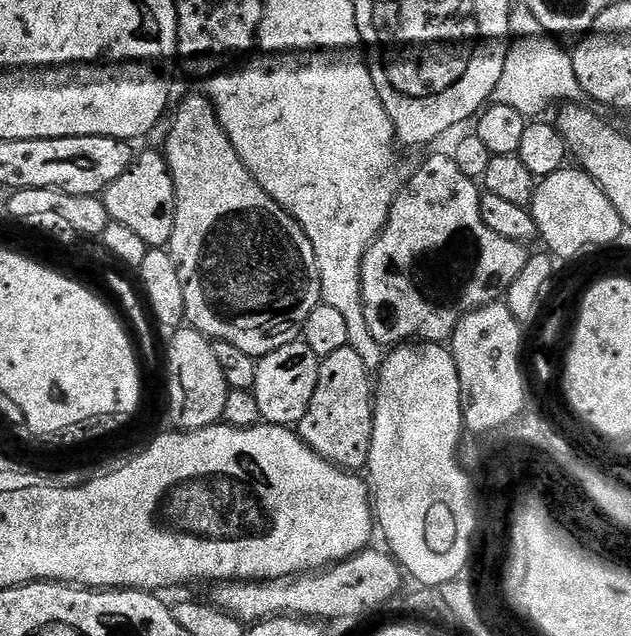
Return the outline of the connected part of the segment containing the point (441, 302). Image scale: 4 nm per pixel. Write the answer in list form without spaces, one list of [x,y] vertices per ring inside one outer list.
[[[433,154],[417,171],[408,175],[407,181],[397,194],[397,199],[393,201],[393,207],[389,213],[389,219],[384,228],[381,229],[381,235],[367,248],[363,256],[363,268],[361,269],[361,299],[363,300],[363,316],[367,316],[367,328],[371,336],[382,348],[392,348],[398,344],[404,344],[414,340],[423,342],[448,343],[453,337],[455,328],[463,318],[466,318],[473,310],[481,306],[488,306],[490,302],[496,302],[508,291],[511,284],[527,268],[527,260],[531,257],[530,251],[522,243],[503,240],[503,236],[491,232],[487,224],[483,224],[480,205],[475,204],[475,194],[473,198],[474,179],[468,178],[463,172],[459,172],[459,164],[456,157],[445,154]]]

